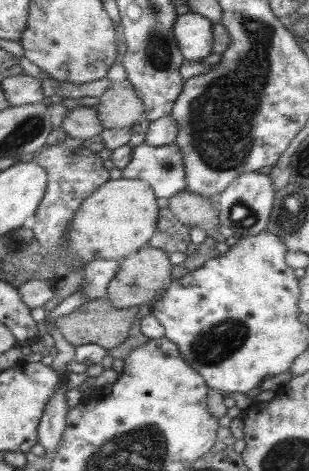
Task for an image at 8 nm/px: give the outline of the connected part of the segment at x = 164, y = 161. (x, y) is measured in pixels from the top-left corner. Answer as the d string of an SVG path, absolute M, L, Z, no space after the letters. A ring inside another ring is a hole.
M143 142L135 146L133 158L122 170L122 177L147 181L159 198L169 199L187 191L185 155L176 143L156 147Z

